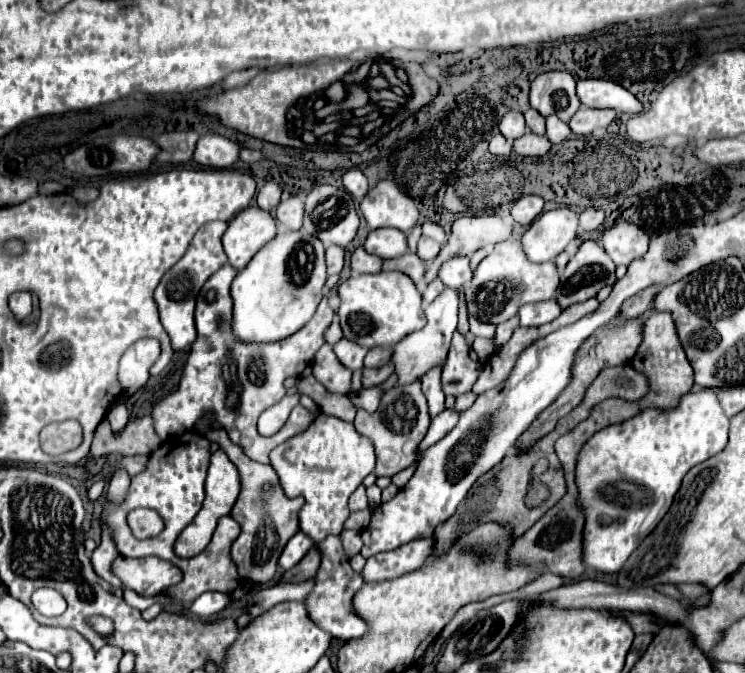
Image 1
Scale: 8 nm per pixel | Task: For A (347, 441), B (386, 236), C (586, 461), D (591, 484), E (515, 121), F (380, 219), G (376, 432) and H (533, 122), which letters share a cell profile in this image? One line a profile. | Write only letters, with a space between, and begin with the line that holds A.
A
B
C D
E
F
G
H

